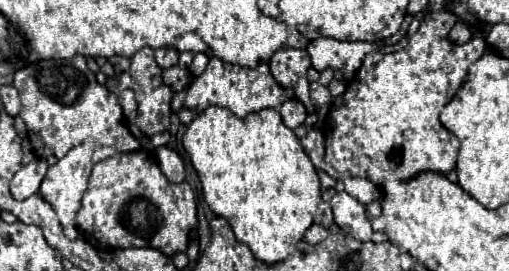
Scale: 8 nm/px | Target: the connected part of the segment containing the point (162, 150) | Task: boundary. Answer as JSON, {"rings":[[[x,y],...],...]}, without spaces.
{"rings":[[[158,147],[156,149],[156,161],[160,165],[160,171],[166,175],[168,181],[172,183],[180,183],[184,179],[184,167],[180,163],[180,159],[176,157],[176,153],[172,153],[166,147]]]}

